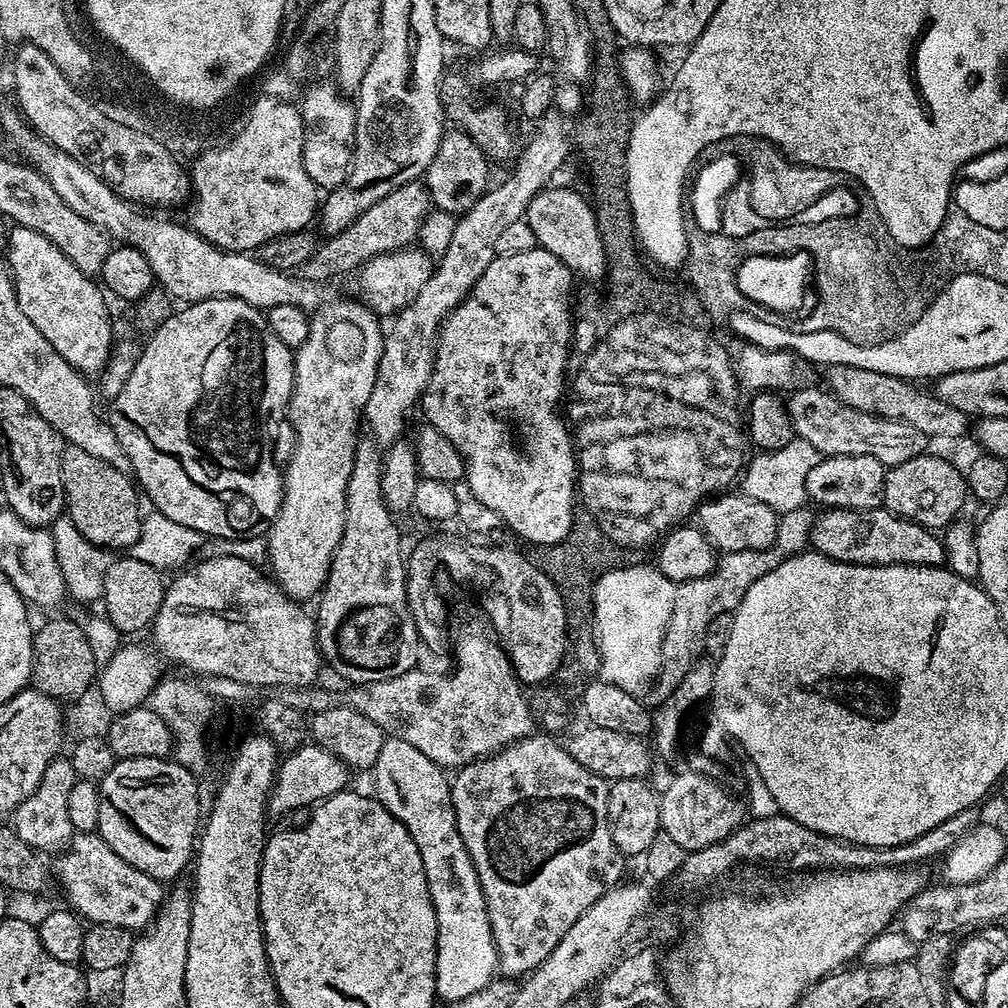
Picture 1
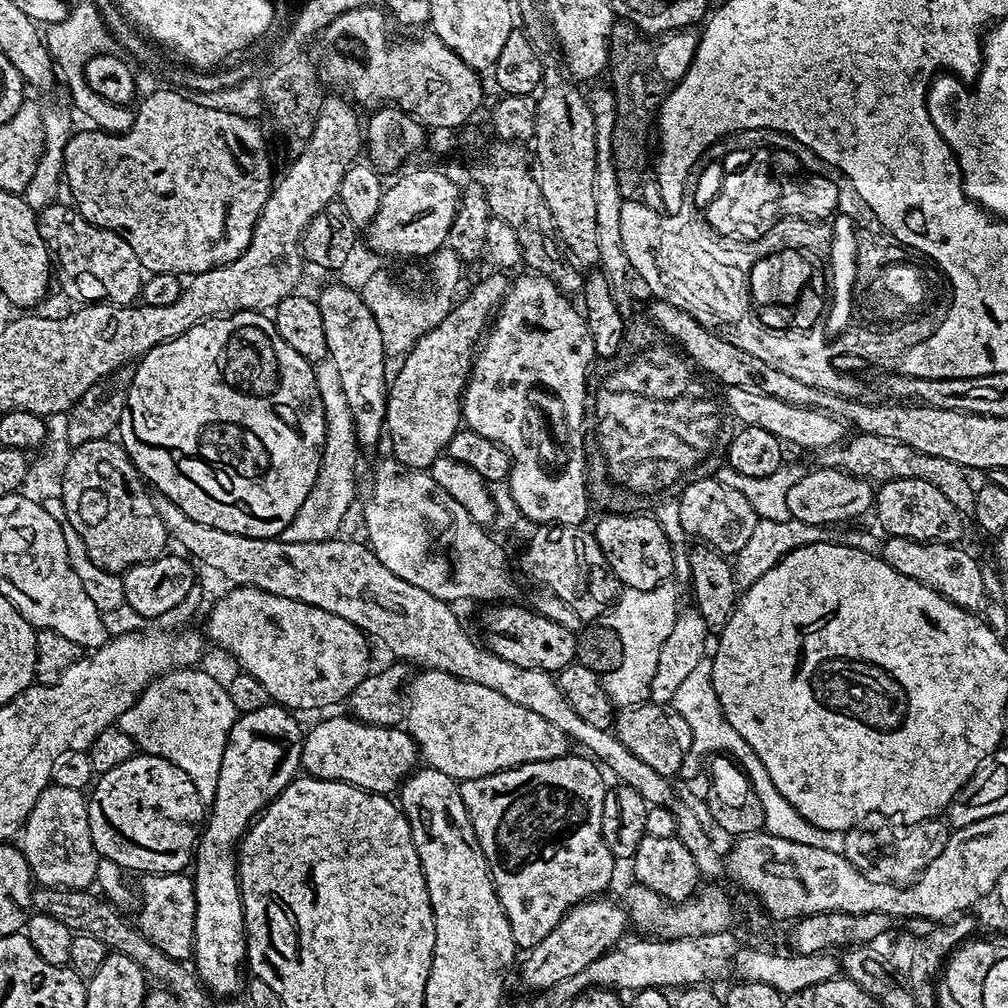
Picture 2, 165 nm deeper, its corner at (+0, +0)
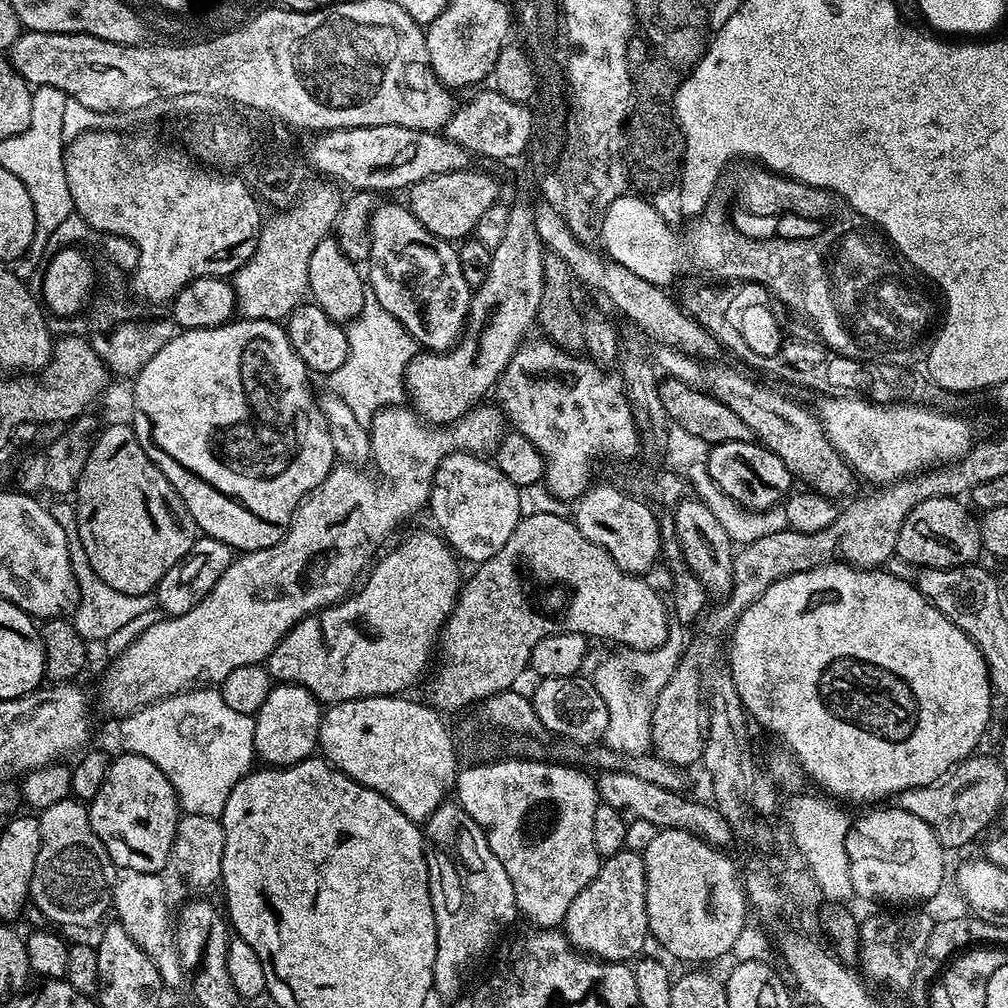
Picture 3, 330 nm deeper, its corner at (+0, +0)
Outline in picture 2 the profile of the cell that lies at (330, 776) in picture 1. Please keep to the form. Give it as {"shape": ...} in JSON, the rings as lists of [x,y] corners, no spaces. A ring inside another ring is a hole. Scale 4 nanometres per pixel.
{"shape":[[[343,715],[328,716],[304,732],[301,769],[319,780],[346,782],[367,792],[395,793],[418,764],[418,749],[411,734],[400,726],[379,728]]]}

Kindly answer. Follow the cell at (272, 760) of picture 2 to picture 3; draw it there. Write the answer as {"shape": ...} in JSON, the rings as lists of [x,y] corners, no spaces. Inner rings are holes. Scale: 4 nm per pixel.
{"shape":[[[277,683],[270,690],[270,698],[266,698],[266,702],[262,702],[262,710],[258,710],[254,717],[256,721],[254,726],[256,756],[259,759],[264,759],[263,763],[268,766],[287,766],[309,759],[318,748],[321,715],[322,705],[315,696],[310,694],[310,690],[306,690],[297,684]]]}

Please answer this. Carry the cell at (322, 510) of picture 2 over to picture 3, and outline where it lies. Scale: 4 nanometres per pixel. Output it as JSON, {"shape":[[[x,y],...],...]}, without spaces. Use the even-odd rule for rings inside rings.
{"shape":[[[375,298],[365,299],[359,317],[347,325],[348,357],[342,367],[332,373],[330,390],[350,406],[354,418],[371,425],[377,412],[396,406],[405,399],[404,375],[408,363],[418,355],[418,345],[404,329],[402,322],[380,308]]]}

